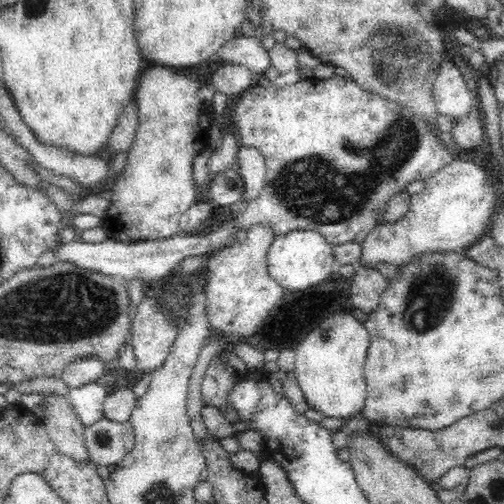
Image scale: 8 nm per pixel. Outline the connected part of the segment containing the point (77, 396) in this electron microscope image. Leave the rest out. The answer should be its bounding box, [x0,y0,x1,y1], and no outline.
[70,382,112,430]

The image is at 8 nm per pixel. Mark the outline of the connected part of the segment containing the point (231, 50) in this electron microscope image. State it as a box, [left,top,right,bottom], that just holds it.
[216,36,270,76]

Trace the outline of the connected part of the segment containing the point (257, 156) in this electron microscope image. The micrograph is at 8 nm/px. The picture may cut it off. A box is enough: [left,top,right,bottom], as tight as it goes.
[238,148,266,202]

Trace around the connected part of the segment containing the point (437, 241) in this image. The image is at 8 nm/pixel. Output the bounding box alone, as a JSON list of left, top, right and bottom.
[360,160,500,268]

